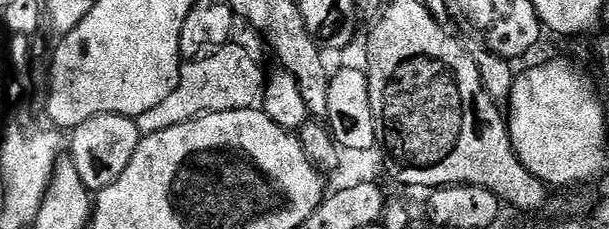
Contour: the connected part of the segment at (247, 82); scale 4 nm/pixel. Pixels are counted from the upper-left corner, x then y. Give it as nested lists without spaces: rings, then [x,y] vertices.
[[[223,46],[200,59],[186,62],[167,101],[163,101],[163,105],[155,105],[155,109],[147,109],[147,113],[136,116],[135,122],[142,136],[171,129],[180,123],[198,119],[200,115],[256,108],[265,90],[266,72],[261,72],[260,65],[253,60],[253,55],[247,48],[233,46]]]

